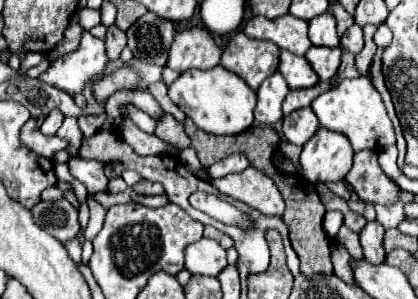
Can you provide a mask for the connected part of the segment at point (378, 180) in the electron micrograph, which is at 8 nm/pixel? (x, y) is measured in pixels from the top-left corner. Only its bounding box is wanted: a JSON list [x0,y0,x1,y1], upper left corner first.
[346,150,400,204]

